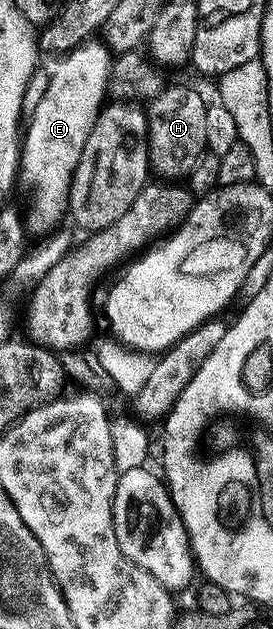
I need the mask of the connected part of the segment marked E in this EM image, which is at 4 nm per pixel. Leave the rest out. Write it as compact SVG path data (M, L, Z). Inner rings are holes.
M88 39L79 48L71 50L60 61L63 62L60 63L59 70L51 73L51 82L43 92L41 103L37 103L35 110L29 114L28 121L31 122L28 125L26 122L25 132L21 137L17 174L20 182L28 181L35 188L35 213L45 224L52 224L51 226L62 222L64 220L62 217L65 217L68 212L71 199L71 177L81 159L81 151L85 151L89 131L93 131L93 123L97 123L99 114L103 112L104 104L109 97L113 53L102 40Z

